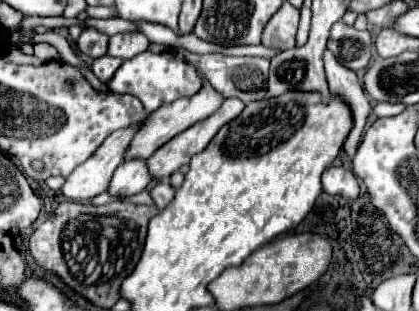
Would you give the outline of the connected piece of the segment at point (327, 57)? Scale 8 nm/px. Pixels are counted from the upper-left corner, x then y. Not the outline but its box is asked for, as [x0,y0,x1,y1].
[323,50,371,156]

